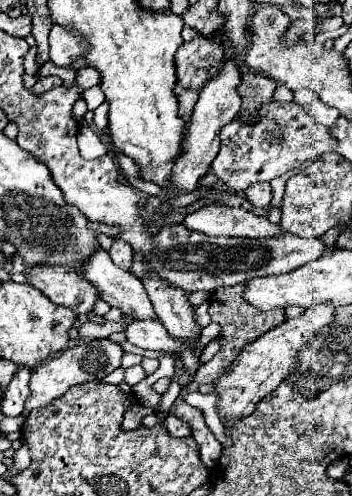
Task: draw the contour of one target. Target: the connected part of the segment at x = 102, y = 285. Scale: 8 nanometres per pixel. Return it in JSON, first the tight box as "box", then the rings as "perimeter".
{"box":[83,246,157,320],"perimeter":[[[97,246],[95,252],[85,260],[85,266],[83,266],[83,278],[93,284],[99,292],[99,298],[103,298],[105,302],[109,302],[111,306],[117,306],[121,312],[129,312],[133,314],[135,320],[143,320],[143,318],[157,318],[155,316],[155,310],[151,308],[151,300],[147,296],[147,290],[143,286],[143,282],[133,276],[131,272],[123,270],[123,268],[117,268],[113,264],[113,260],[109,258],[109,254]]]}

